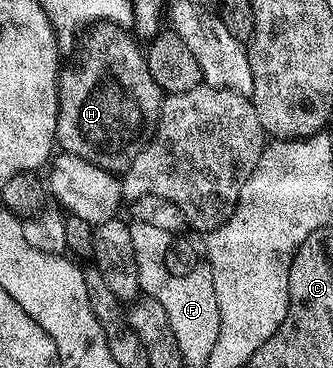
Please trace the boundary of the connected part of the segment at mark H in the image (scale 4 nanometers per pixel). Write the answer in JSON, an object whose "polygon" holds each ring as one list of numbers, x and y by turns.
{"polygon":[[97,21,86,32,78,38,75,52,66,58,65,64,59,70,59,110,57,111,57,131,55,132,57,145,64,153,81,155,81,159,89,159,89,163,93,163,105,171,122,175,129,167,129,163,133,163,133,159,137,159,137,155,142,151,144,144,150,141,151,136,155,134,165,94,162,89,159,89,157,83,154,82,153,77,147,70,147,59,144,50,141,47,139,50,140,42,124,26,115,25,112,21]]}

